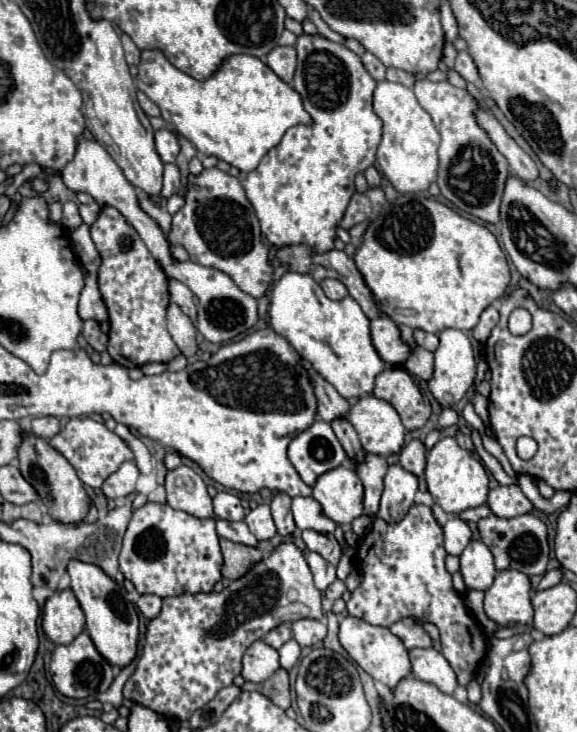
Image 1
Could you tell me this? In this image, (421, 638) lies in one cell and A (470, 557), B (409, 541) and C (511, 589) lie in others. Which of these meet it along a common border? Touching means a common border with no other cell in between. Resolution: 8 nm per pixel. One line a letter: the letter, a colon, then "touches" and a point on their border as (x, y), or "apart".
A: apart
B: touches (401, 620)
C: apart

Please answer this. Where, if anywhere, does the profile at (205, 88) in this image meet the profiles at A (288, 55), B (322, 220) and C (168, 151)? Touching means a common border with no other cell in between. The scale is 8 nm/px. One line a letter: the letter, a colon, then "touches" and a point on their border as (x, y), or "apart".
A: touches (275, 73)
B: touches (287, 129)
C: touches (173, 130)

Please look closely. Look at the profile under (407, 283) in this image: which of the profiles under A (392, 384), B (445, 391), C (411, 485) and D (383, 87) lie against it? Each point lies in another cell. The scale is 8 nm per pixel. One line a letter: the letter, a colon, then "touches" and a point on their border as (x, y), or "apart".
A: apart
B: touches (454, 328)
C: apart
D: touches (412, 193)

